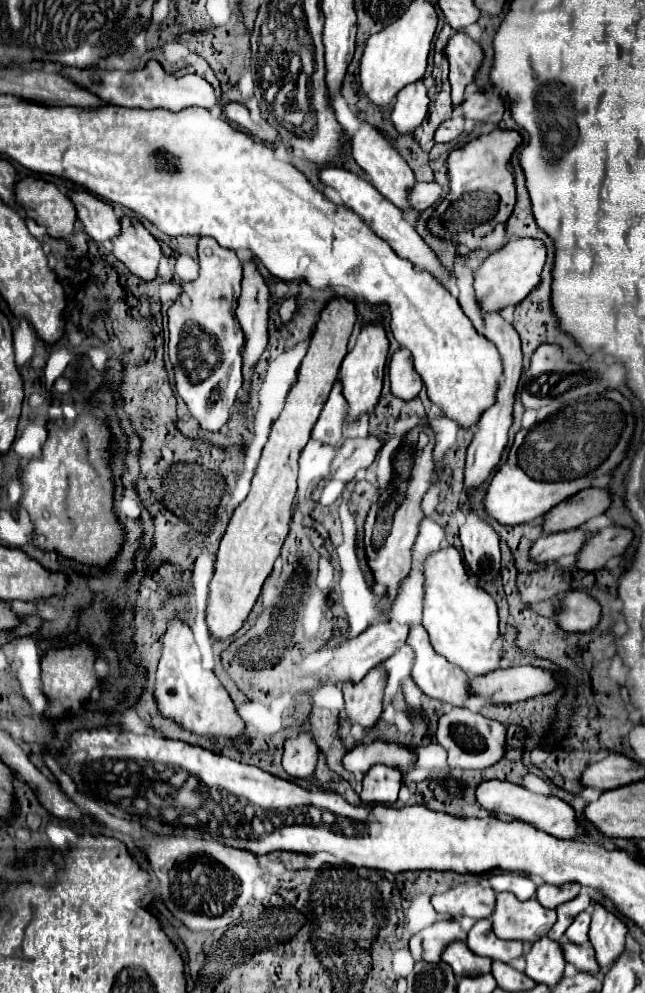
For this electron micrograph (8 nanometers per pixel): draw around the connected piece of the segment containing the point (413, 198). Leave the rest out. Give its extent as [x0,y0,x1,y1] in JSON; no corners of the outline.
[410,182,442,210]

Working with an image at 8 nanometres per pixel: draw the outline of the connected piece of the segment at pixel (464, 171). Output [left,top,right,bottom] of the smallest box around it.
[428,130,522,248]

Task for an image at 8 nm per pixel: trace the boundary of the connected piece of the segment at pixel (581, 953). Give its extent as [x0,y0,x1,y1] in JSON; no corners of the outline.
[564,942,600,976]

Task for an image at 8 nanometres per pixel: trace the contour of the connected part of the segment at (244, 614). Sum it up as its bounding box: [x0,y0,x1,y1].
[206,296,356,638]

